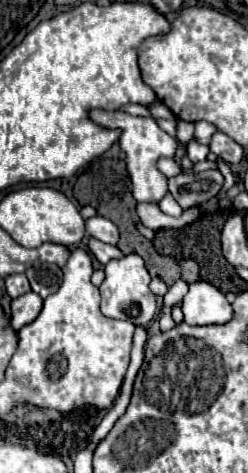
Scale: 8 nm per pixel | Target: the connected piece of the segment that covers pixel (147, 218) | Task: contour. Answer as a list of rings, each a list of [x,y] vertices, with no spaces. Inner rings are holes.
[[[138,204],[136,212],[146,228],[160,230],[160,228],[182,228],[186,224],[192,224],[198,218],[198,210],[184,210],[180,218],[172,218],[164,214],[158,204]]]

